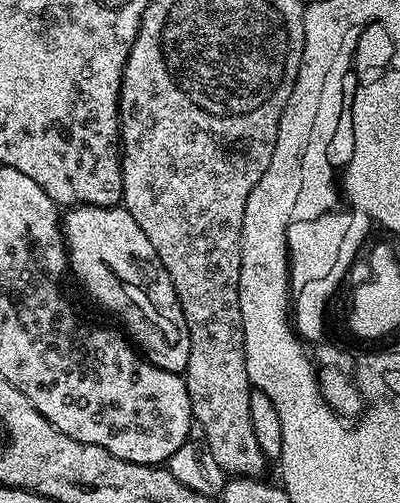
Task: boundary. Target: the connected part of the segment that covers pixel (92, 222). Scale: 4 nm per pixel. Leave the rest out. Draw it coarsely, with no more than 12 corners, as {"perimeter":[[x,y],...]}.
{"perimeter":[[75,205],[68,269],[139,353],[185,374],[172,279],[125,207]]}

